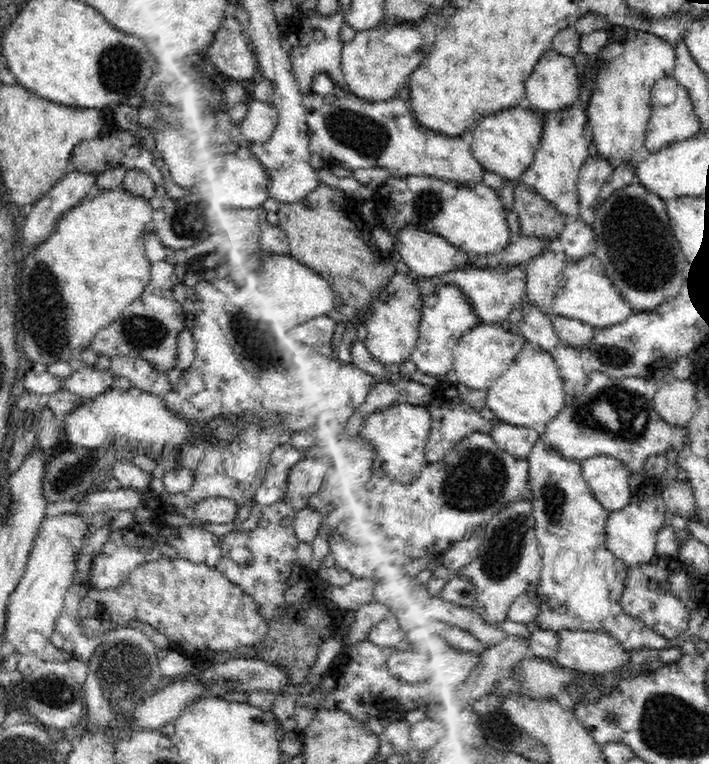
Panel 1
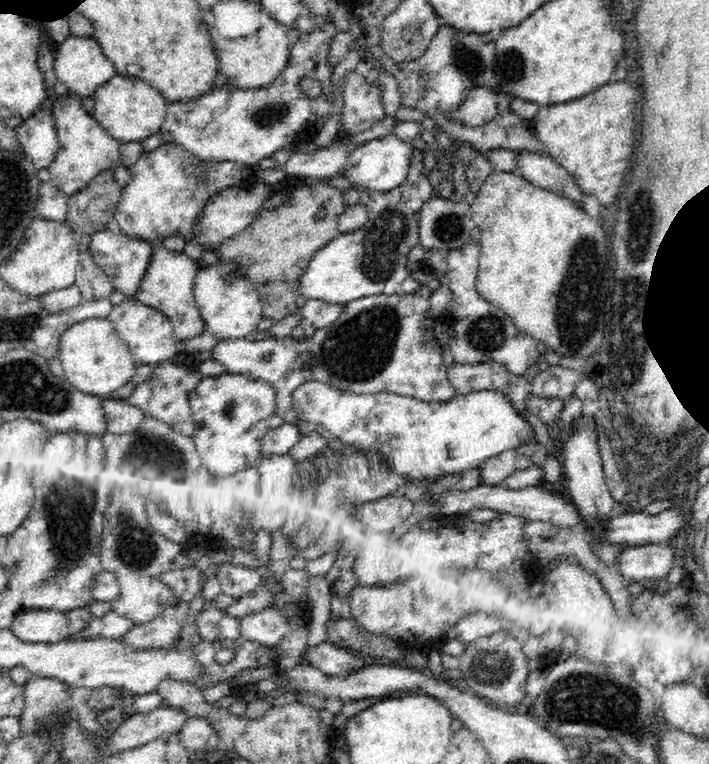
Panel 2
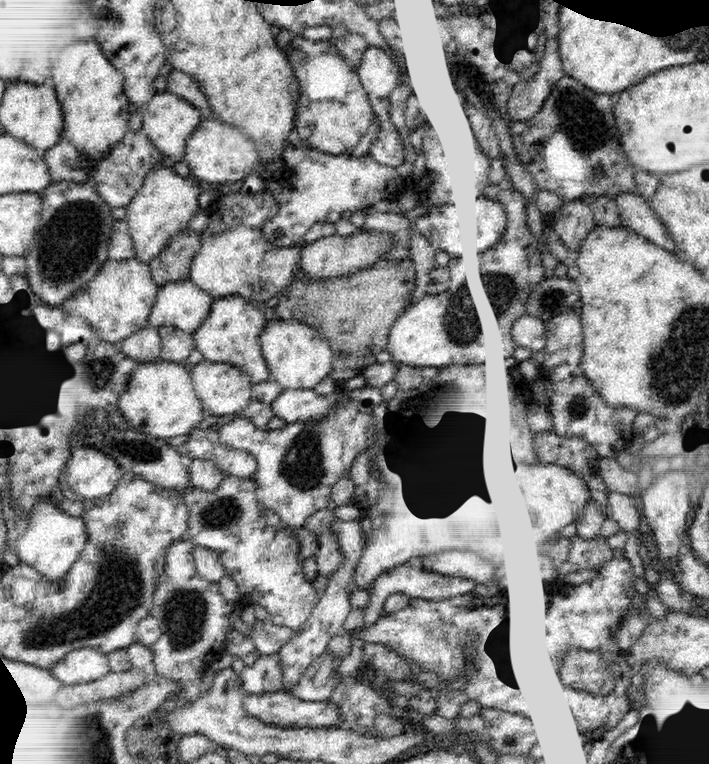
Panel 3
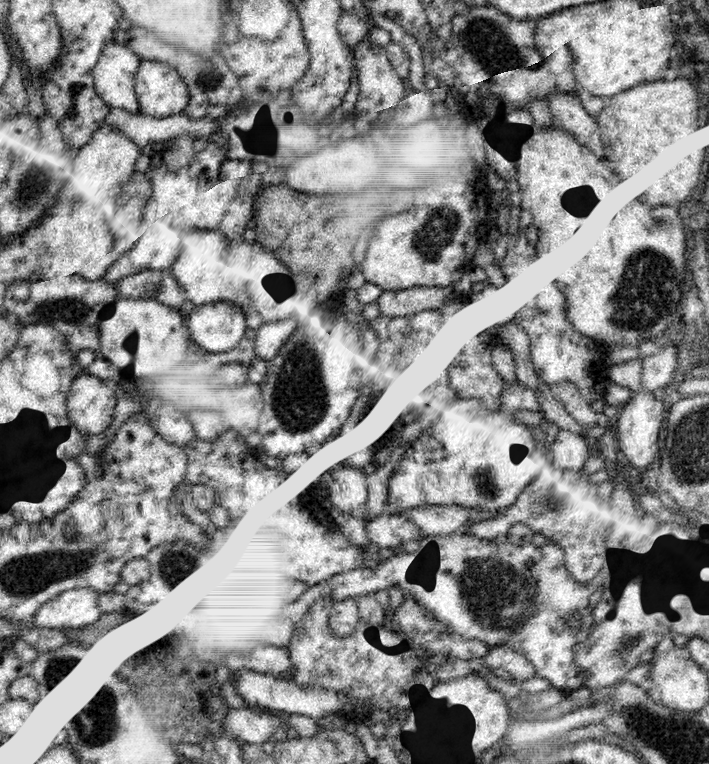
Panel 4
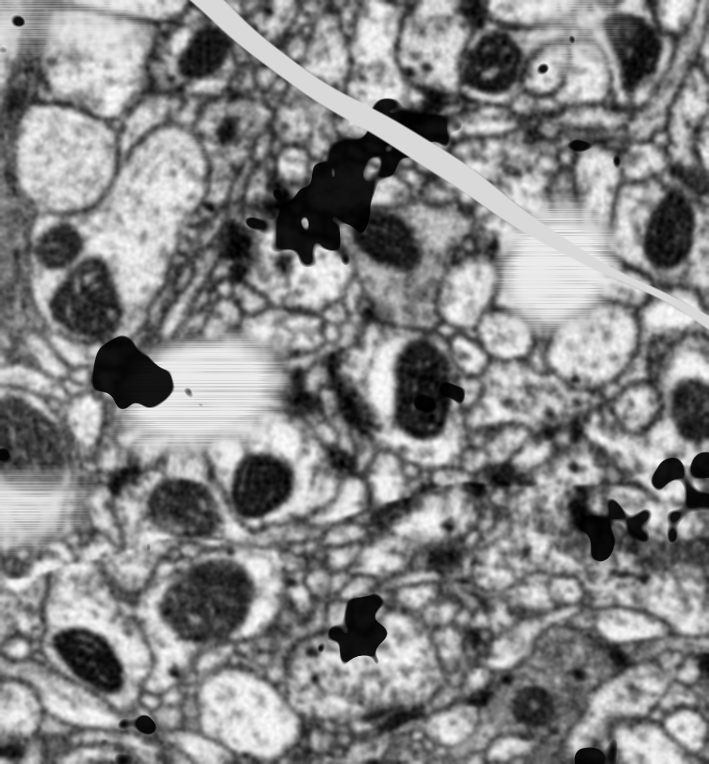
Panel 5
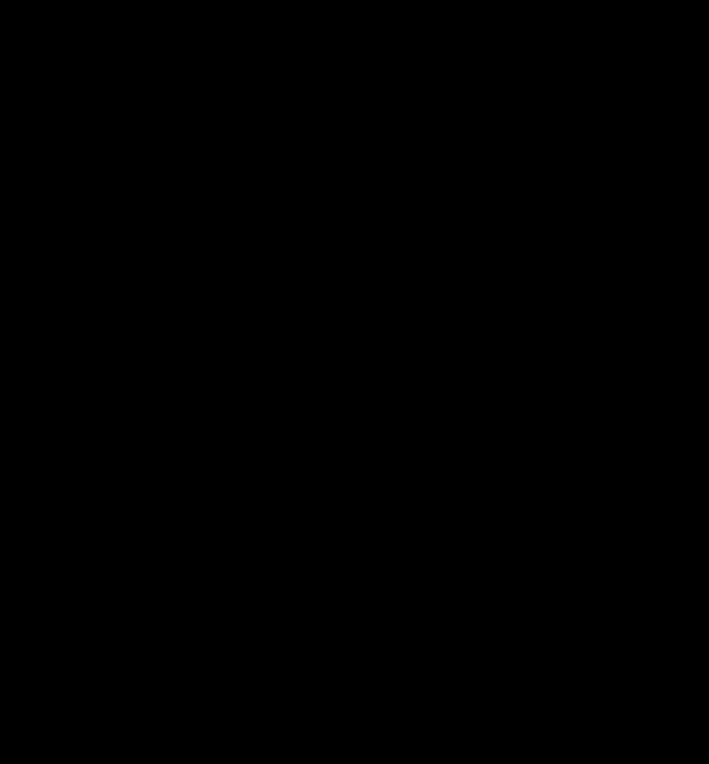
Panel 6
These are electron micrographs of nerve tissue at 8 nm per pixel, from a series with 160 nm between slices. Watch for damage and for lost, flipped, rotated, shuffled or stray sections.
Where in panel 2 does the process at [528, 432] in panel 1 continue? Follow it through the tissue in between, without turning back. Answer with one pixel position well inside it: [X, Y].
[120, 418]

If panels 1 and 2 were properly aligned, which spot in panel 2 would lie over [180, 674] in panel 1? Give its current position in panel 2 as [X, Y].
[442, 678]

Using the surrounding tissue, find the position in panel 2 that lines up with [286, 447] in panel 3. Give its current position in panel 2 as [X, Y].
[215, 389]

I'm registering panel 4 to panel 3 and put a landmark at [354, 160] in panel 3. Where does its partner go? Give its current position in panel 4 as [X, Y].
[294, 98]

